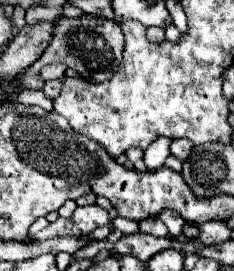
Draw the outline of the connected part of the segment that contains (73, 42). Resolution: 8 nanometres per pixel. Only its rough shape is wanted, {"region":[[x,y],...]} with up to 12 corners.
{"region":[[101,16],[59,18],[43,56],[19,74],[39,90],[51,62],[105,82],[123,58],[123,32]]}

